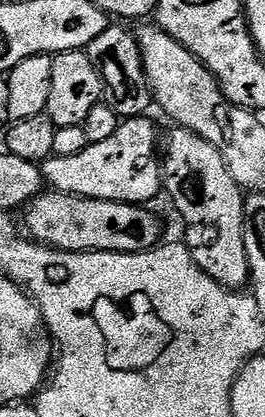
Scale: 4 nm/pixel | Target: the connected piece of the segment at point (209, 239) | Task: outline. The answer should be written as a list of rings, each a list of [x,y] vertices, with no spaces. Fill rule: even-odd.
[[[169,126],[168,136],[162,139],[162,187],[172,198],[180,219],[184,222],[182,242],[194,257],[198,269],[218,285],[229,289],[249,286],[246,245],[244,244],[245,192],[230,177],[222,153],[185,127]]]

